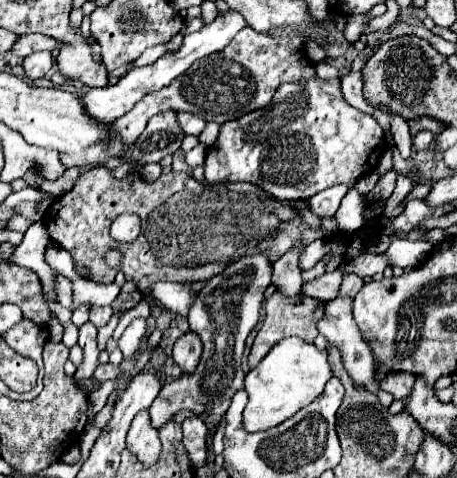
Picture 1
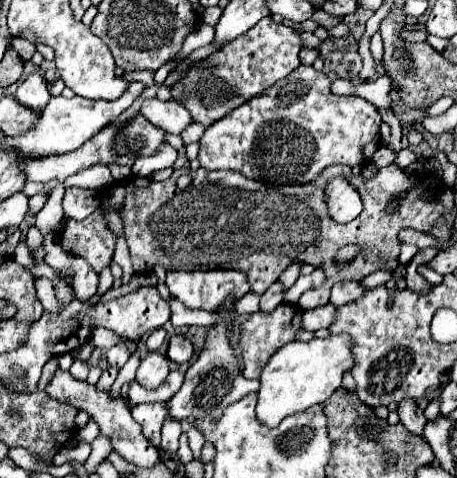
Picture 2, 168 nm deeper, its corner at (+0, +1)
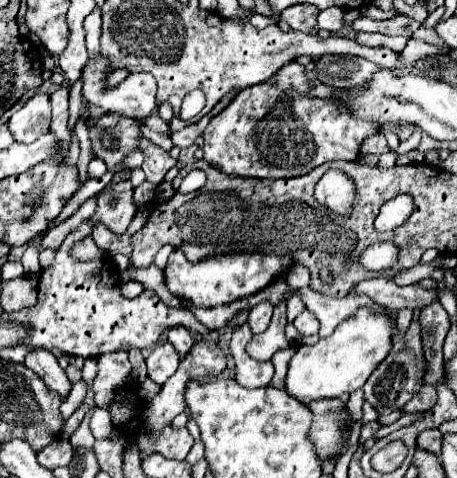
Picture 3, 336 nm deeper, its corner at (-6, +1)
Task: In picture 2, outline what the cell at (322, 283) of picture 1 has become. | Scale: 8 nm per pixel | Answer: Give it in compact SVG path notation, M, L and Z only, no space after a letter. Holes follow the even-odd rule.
M339 281L331 289L330 303L340 307L353 299L359 299L361 291L365 291L365 287L357 281Z

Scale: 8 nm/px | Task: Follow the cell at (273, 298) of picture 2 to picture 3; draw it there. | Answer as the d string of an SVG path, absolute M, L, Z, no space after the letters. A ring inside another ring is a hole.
M259 303L251 309L249 317L247 317L247 325L251 327L251 333L257 335L257 333L263 333L267 327L269 327L269 321L271 321L271 313L273 313L273 307L269 303Z

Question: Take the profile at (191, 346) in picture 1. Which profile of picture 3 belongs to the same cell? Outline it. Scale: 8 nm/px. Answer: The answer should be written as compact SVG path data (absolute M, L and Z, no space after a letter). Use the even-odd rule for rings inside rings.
M171 327L169 333L167 333L167 337L169 337L169 343L179 351L179 355L187 355L187 351L195 343L193 337L191 337L191 333L185 327Z

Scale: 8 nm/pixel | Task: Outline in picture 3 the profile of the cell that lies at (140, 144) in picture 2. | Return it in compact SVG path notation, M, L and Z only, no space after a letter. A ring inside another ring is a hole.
M105 113L93 117L93 125L87 125L93 153L107 163L109 169L121 163L121 159L135 151L141 135L141 127L135 119Z

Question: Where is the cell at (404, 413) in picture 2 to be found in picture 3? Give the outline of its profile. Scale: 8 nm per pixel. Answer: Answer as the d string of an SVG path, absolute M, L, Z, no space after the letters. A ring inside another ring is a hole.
M431 429L431 431L423 431L423 435L419 435L419 449L429 451L433 455L441 453L441 431L439 429Z

